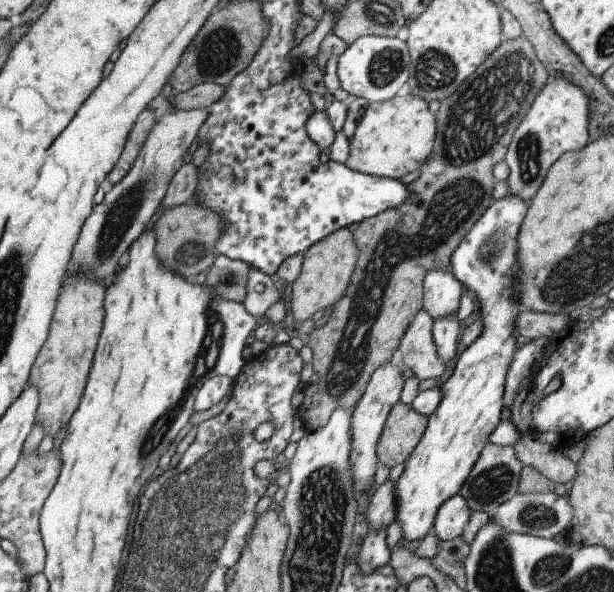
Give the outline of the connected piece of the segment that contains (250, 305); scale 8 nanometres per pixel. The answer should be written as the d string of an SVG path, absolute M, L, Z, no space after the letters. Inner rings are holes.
M247 265L247 284L245 284L245 300L242 306L249 316L263 316L268 308L277 300L281 300L281 284L271 282L269 276L259 272L257 268Z

